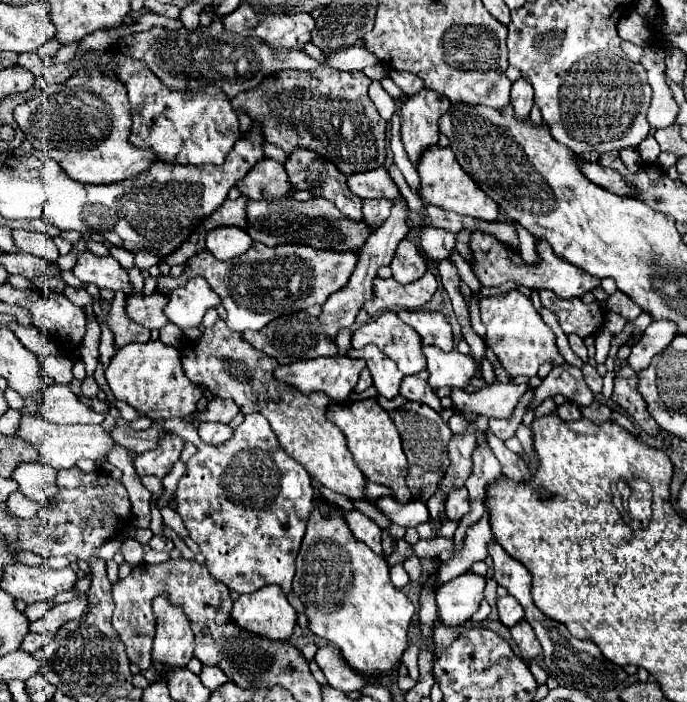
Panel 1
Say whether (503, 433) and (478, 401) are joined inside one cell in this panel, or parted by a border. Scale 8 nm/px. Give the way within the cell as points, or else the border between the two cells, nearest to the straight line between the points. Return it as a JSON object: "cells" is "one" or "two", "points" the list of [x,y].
{"cells":"two","points":[[489,420],[508,419],[519,403],[520,397],[529,389]]}

